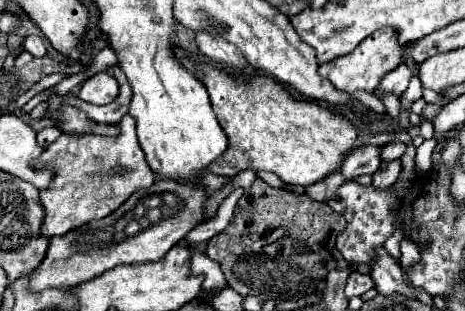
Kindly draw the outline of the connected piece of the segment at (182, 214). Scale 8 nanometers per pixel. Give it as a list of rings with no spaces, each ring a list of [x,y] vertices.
[[[159,179],[149,189],[135,191],[135,195],[111,215],[71,229],[65,235],[51,237],[45,259],[29,275],[29,289],[37,293],[47,287],[75,287],[117,265],[155,263],[163,259],[179,239],[201,223],[205,199],[207,195],[203,189],[191,189],[171,179]]]

